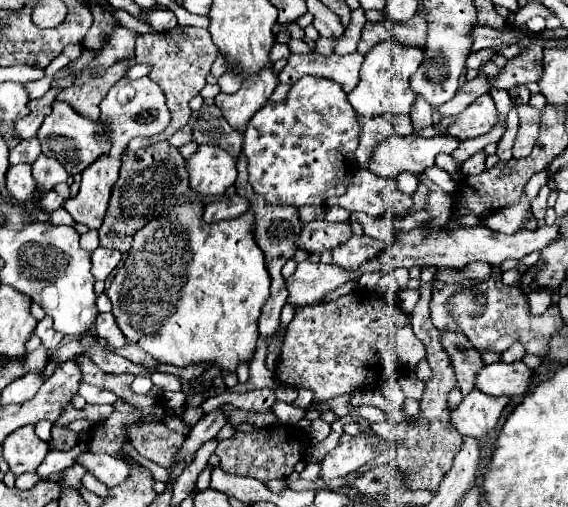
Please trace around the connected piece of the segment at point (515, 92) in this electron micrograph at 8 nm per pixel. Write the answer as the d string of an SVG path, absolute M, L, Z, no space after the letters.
M524 85L515 86L509 90L512 101L516 105L526 105L529 103L531 93L528 88Z

